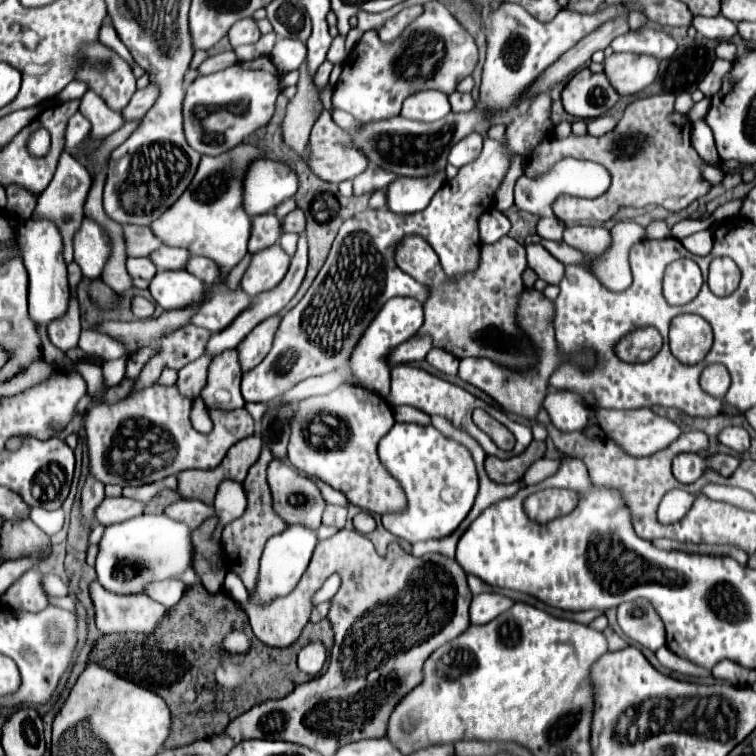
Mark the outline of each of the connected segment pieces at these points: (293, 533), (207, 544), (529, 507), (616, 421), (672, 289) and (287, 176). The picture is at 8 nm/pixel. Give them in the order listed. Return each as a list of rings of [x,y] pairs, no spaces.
[[[292,524],[288,526],[282,534],[276,534],[266,542],[262,560],[260,560],[260,576],[258,576],[258,586],[254,592],[250,592],[250,598],[254,602],[270,602],[272,598],[286,596],[288,592],[294,590],[298,580],[302,578],[304,570],[308,568],[308,562],[312,558],[312,552],[318,544],[316,530],[302,526],[302,524]]]
[[[210,518],[202,524],[202,528],[194,530],[194,570],[202,582],[202,586],[216,594],[222,590],[224,582],[224,566],[218,568],[218,562],[222,564],[224,550],[220,542],[214,538],[214,530],[218,526],[218,518]]]
[[[546,488],[540,492],[530,494],[524,500],[524,510],[530,520],[534,522],[550,522],[558,516],[570,514],[580,496],[572,490],[562,490],[562,488]]]
[[[596,408],[596,416],[598,416],[598,424],[604,430],[604,434],[610,436],[614,442],[622,444],[622,448],[626,448],[626,452],[630,452],[632,456],[650,456],[650,454],[670,446],[682,434],[682,428],[676,422],[672,422],[666,416],[658,416],[648,408],[630,410],[630,412]]]
[[[676,260],[666,268],[664,276],[664,298],[668,304],[682,306],[696,298],[702,286],[702,274],[696,262],[692,260]]]
[[[262,158],[246,176],[246,212],[260,216],[274,212],[278,204],[298,192],[296,172],[278,160]]]

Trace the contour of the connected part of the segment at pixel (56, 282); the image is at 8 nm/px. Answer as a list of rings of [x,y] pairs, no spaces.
[[[26,220],[18,226],[22,232],[22,260],[28,270],[28,308],[36,324],[48,326],[62,318],[70,306],[70,286],[66,278],[66,264],[62,260],[62,240],[54,224],[48,220]]]

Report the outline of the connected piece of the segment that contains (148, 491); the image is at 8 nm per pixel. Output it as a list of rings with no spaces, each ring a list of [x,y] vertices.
[[[152,482],[152,484],[144,484],[144,486],[138,486],[138,488],[124,488],[124,496],[128,498],[134,498],[134,500],[142,500],[142,502],[150,502],[154,496],[160,494],[160,488],[162,488],[162,482]]]

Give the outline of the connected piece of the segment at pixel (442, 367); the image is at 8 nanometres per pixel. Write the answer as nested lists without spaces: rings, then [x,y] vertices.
[[[433,348],[426,356],[426,361],[430,362],[434,368],[438,368],[444,374],[454,376],[458,372],[460,360],[454,355],[440,348]]]

